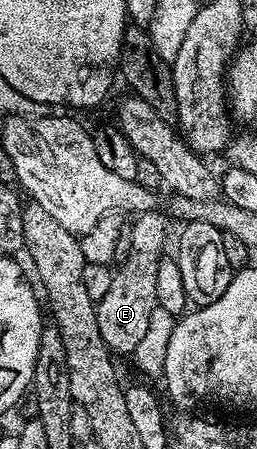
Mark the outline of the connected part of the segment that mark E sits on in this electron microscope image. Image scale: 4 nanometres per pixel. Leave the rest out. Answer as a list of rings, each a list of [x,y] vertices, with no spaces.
[[[158,209],[145,210],[138,215],[136,221],[130,223],[133,241],[130,242],[130,253],[125,262],[117,266],[113,273],[113,285],[101,300],[95,303],[97,312],[97,328],[101,328],[101,340],[105,340],[107,349],[112,355],[134,355],[137,344],[145,337],[149,324],[149,316],[158,307],[157,268],[165,257],[163,245],[167,242],[166,213],[159,214]]]

